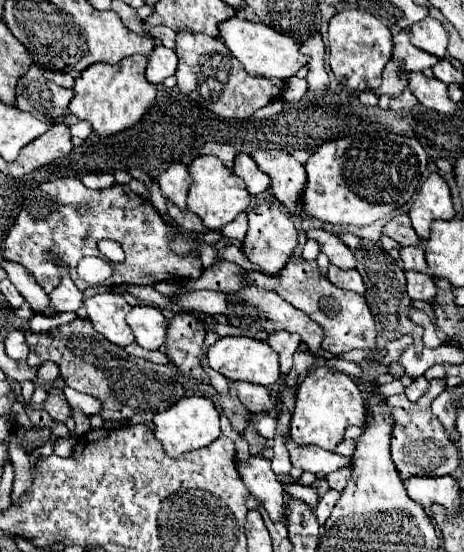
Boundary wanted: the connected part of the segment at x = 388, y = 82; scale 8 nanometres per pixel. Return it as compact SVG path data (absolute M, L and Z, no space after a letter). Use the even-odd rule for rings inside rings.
M391 60L385 70L383 70L383 82L381 82L381 88L375 90L375 94L389 94L389 96L395 96L395 92L399 94L401 88L405 88L407 80L405 78L399 78L399 72L403 70L403 66L397 62L397 60Z

